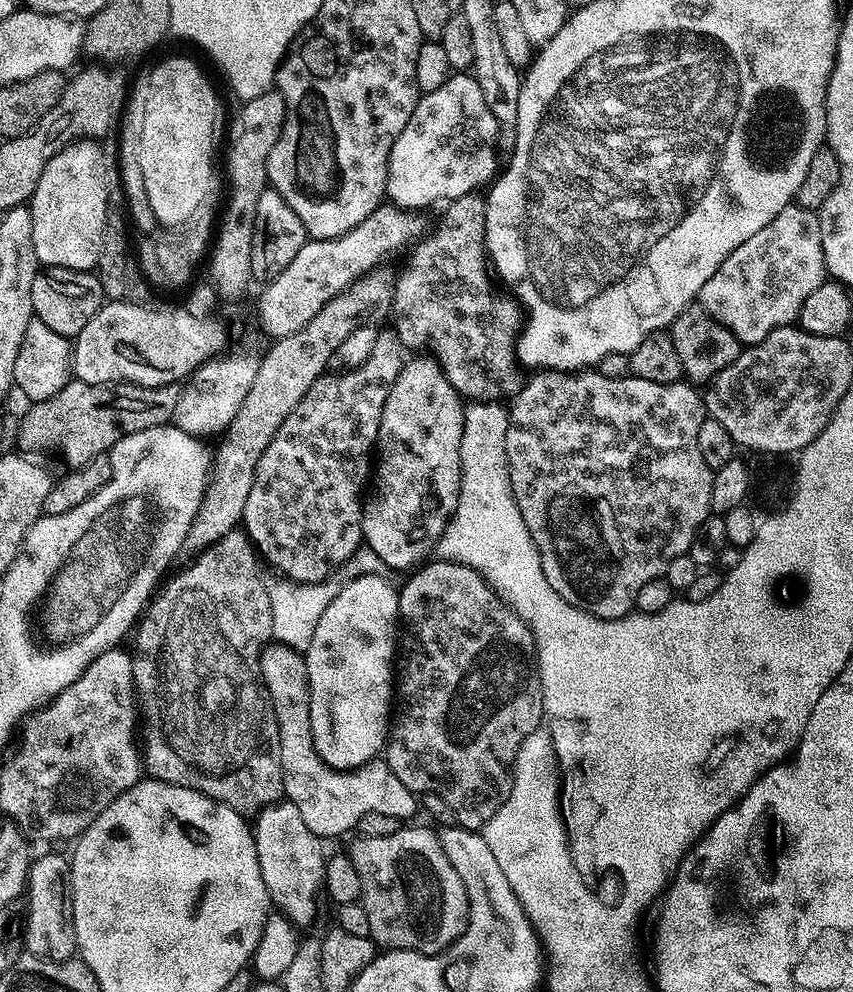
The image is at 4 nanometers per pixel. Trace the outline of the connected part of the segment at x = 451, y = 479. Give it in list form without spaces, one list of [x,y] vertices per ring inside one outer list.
[[[409,359],[405,363],[382,410],[378,455],[374,460],[376,496],[367,497],[360,525],[364,531],[363,543],[366,548],[368,544],[369,550],[388,568],[415,569],[429,555],[427,552],[437,547],[440,535],[456,513],[456,503],[460,497],[460,447],[466,404],[444,376],[439,359],[431,359]]]

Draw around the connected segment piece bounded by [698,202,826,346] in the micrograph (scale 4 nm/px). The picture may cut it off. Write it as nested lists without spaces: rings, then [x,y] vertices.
[[[793,202],[787,204],[770,222],[770,226],[762,226],[754,238],[746,238],[738,250],[734,250],[722,262],[722,266],[702,286],[698,303],[708,311],[714,319],[726,330],[736,335],[741,345],[757,344],[770,334],[775,328],[789,327],[799,317],[802,306],[814,290],[823,284],[826,279],[824,267],[824,254],[822,252],[822,230],[820,229],[819,215],[811,208],[802,208]]]

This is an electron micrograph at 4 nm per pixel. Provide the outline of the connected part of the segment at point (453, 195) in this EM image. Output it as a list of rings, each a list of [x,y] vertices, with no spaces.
[[[457,71],[438,90],[430,90],[417,99],[410,122],[394,138],[384,187],[387,199],[398,208],[417,210],[439,200],[451,202],[473,195],[497,175],[496,139],[501,136],[500,124],[490,114],[476,77]]]

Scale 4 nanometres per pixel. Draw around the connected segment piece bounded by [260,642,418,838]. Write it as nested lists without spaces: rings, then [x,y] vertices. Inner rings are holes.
[[[279,642],[265,643],[260,651],[260,673],[272,699],[276,721],[280,727],[280,765],[284,775],[284,794],[287,803],[298,806],[298,814],[306,826],[321,838],[340,836],[355,829],[366,814],[390,814],[408,822],[418,812],[414,793],[390,770],[380,758],[363,764],[360,768],[337,770],[331,768],[316,752],[310,724],[310,690],[308,671],[303,655],[297,649]]]

